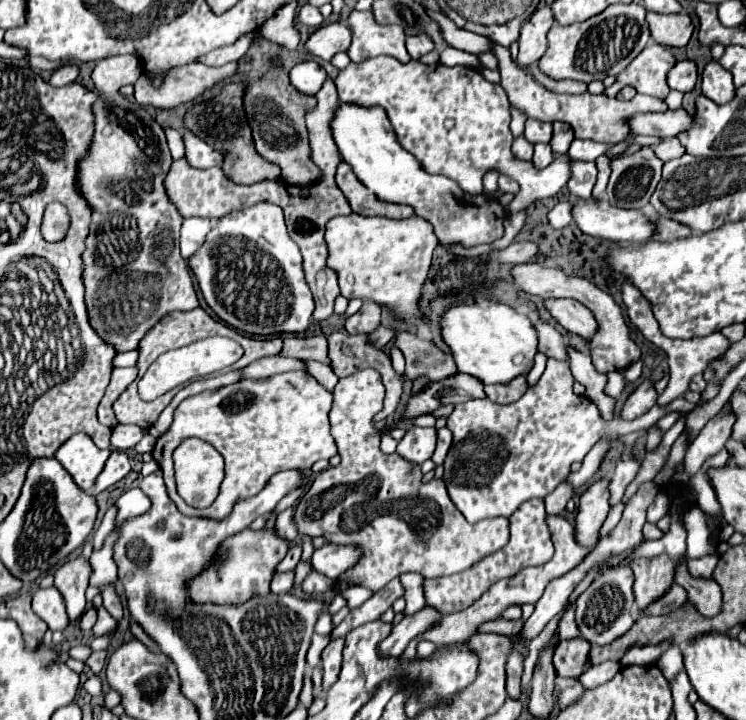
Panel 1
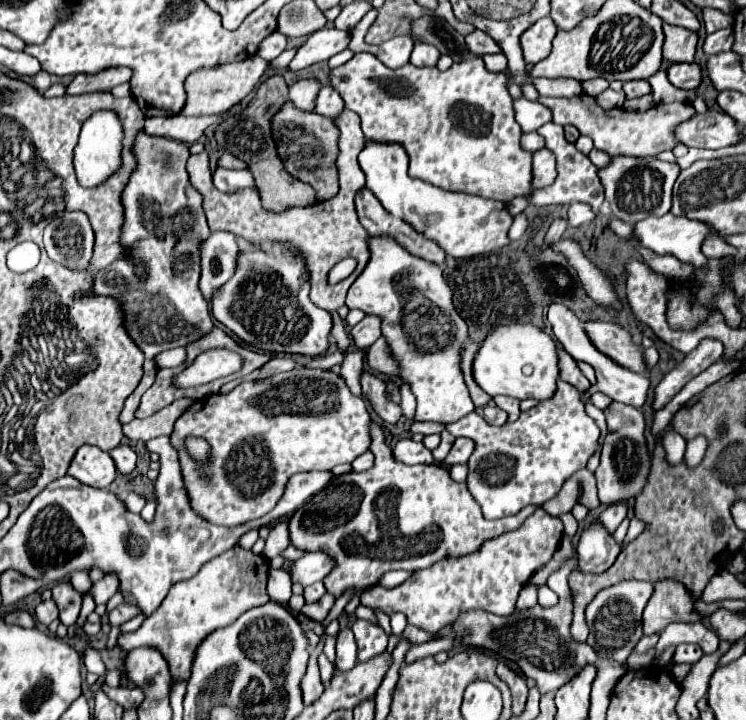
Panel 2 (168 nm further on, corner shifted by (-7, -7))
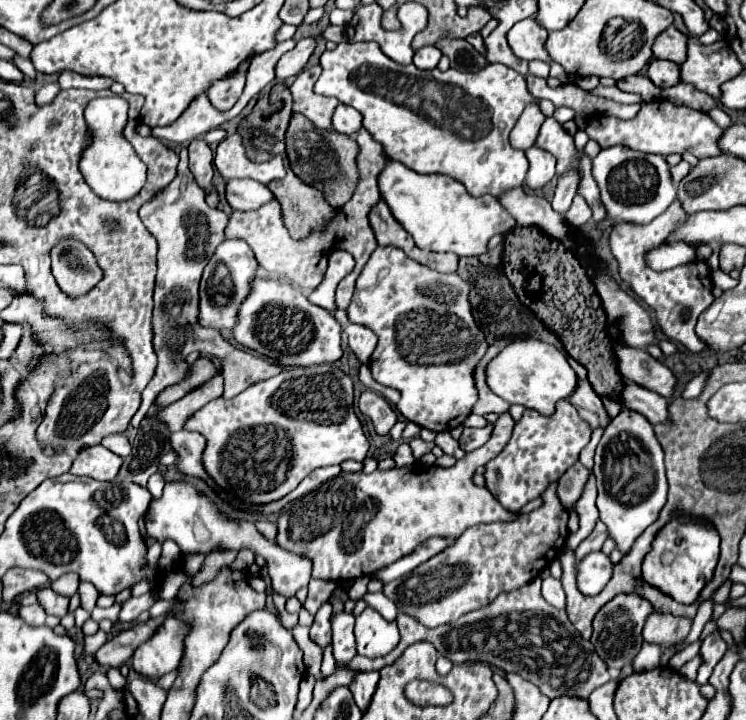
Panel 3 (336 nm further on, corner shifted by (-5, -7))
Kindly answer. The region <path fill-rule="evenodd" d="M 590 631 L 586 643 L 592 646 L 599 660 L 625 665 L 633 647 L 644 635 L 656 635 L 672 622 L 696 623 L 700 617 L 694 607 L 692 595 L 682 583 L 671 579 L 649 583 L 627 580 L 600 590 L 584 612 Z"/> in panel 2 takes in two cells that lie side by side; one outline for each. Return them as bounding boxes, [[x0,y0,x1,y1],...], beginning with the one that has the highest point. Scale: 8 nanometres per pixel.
[[642,580,700,635],[584,580,654,665]]

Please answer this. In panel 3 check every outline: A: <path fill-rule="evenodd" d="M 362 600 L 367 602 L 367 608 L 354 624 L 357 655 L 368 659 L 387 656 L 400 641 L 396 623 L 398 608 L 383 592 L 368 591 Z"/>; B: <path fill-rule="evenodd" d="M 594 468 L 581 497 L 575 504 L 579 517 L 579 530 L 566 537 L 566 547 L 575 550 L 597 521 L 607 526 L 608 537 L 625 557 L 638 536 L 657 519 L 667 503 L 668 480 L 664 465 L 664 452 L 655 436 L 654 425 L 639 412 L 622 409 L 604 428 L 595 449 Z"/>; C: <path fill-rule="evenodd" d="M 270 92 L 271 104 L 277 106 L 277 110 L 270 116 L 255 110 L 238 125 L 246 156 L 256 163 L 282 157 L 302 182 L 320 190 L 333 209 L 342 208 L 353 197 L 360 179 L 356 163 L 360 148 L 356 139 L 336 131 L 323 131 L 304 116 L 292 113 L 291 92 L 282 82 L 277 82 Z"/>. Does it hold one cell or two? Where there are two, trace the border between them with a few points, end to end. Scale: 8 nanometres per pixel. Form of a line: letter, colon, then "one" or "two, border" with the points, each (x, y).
A: two, border (367, 606), (376, 609), (386, 619), (395, 621)
B: two, border (593, 474), (597, 489), (595, 505), (600, 520)
C: two, border (292, 113), (284, 135), (286, 161)

